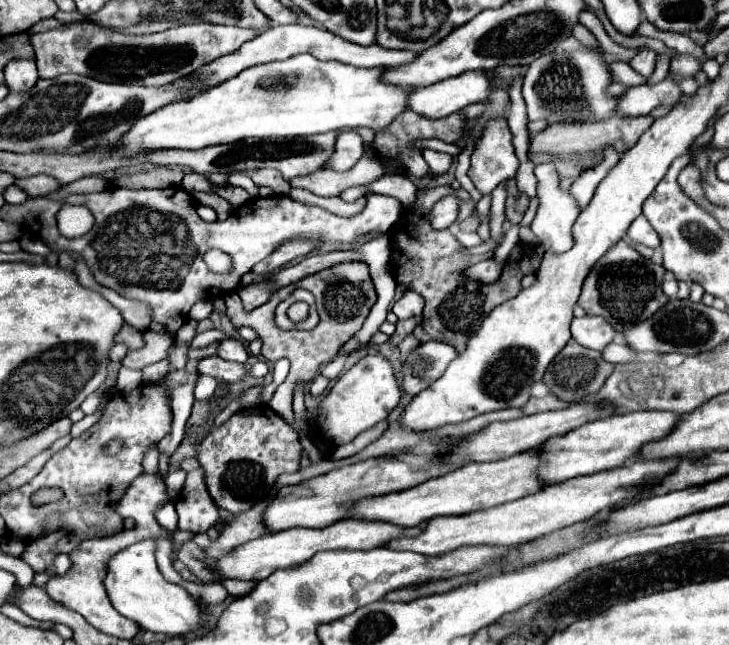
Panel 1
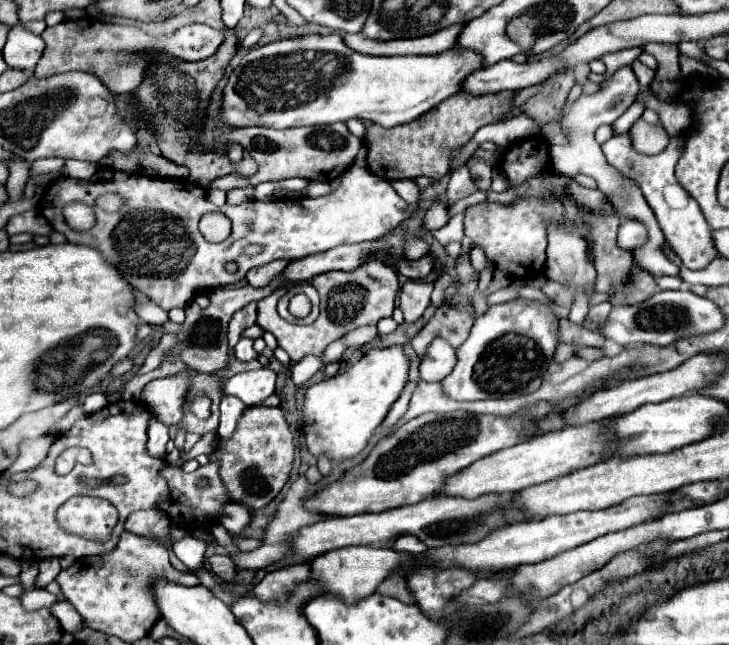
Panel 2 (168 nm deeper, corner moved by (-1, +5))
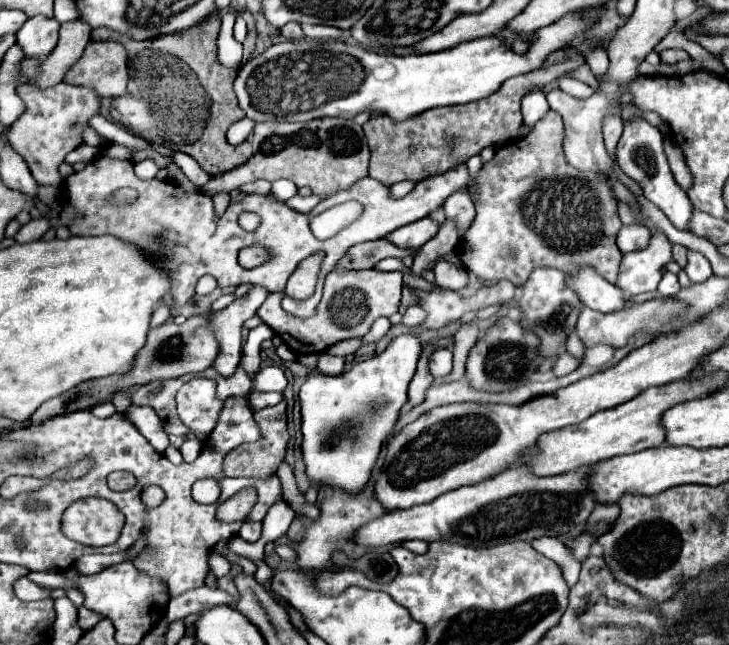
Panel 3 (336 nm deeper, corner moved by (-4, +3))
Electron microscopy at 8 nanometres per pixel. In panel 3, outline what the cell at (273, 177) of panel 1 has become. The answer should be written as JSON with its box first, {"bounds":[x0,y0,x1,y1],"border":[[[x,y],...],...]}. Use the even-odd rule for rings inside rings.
{"bounds":[91,13,251,177],"border":[[[215,13],[195,27],[145,41],[131,39],[107,27],[91,31],[91,39],[121,41],[127,49],[129,63],[133,63],[133,75],[129,75],[127,93],[113,99],[113,121],[123,125],[129,133],[135,133],[151,143],[161,145],[161,139],[167,139],[171,149],[191,155],[211,177],[241,167],[251,159],[251,147],[247,141],[233,147],[225,139],[229,125],[243,119],[245,113],[239,109],[237,97],[233,93],[233,81],[239,67],[225,67],[217,59],[219,27],[221,19]],[[157,59],[177,59],[177,63],[185,63],[193,75],[149,75],[149,71],[153,71],[149,63],[157,63]]]}

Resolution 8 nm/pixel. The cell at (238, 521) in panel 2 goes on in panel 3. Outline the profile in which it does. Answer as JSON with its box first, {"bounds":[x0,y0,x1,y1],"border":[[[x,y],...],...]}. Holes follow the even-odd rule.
{"bounds":[239,521,261,543],"border":[[[243,521],[241,529],[239,529],[239,537],[249,541],[249,543],[255,543],[261,535],[261,523],[257,521]]]}

